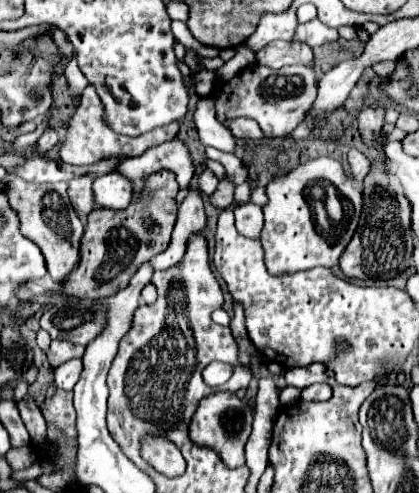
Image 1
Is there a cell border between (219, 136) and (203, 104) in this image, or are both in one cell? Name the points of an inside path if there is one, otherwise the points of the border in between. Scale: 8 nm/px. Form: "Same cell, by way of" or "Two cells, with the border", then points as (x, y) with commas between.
Same cell, by way of (207, 120)

